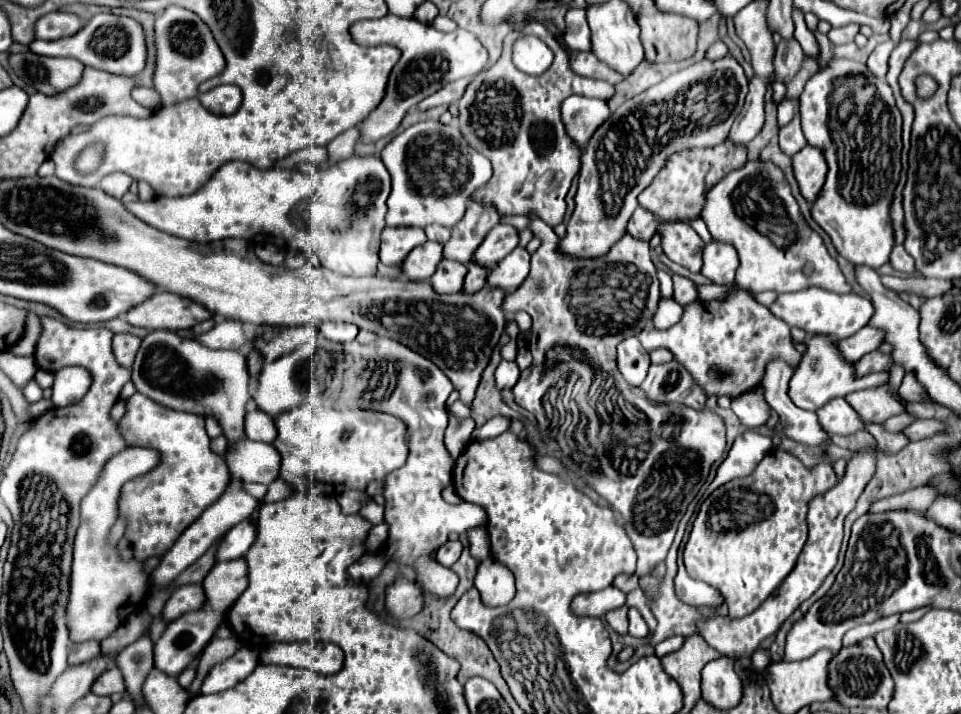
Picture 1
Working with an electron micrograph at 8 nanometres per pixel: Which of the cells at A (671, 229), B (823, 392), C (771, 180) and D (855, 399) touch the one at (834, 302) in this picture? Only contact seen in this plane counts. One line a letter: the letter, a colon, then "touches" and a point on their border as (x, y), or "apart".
A: apart
B: touches (820, 336)
C: touches (819, 287)
D: apart

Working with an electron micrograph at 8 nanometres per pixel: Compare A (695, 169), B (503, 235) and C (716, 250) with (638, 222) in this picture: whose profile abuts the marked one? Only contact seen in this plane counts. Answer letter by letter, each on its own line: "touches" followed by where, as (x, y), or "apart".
A: touches (649, 212)
B: apart
C: apart

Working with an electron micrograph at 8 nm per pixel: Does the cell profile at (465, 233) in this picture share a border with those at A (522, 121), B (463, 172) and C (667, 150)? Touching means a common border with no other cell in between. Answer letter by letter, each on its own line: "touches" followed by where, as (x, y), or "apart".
A: touches (488, 203)
B: touches (463, 216)
C: apart

